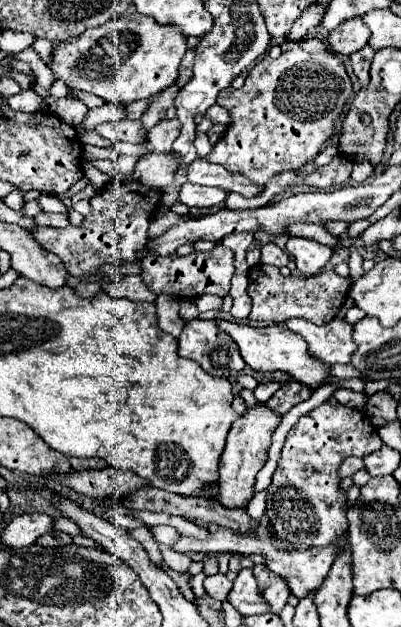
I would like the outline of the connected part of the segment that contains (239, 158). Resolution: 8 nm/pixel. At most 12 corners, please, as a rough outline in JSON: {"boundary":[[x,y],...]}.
{"boundary":[[319,38],[285,40],[217,104],[205,156],[265,186],[335,136],[353,94]]}

